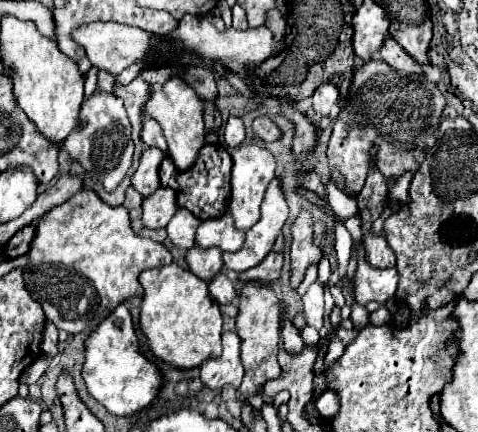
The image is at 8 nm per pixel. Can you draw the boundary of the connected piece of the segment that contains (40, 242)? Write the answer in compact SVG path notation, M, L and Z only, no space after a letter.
M91 189L75 193L65 203L53 207L39 219L29 257L29 265L23 269L25 287L29 289L33 299L41 303L45 317L55 323L57 329L63 329L67 333L81 333L89 329L89 325L95 329L99 321L103 321L109 313L117 309L117 305L129 301L131 297L143 297L143 287L137 281L139 273L149 267L161 267L171 263L171 253L163 243L143 239L133 233L129 213L123 205L111 207Z

